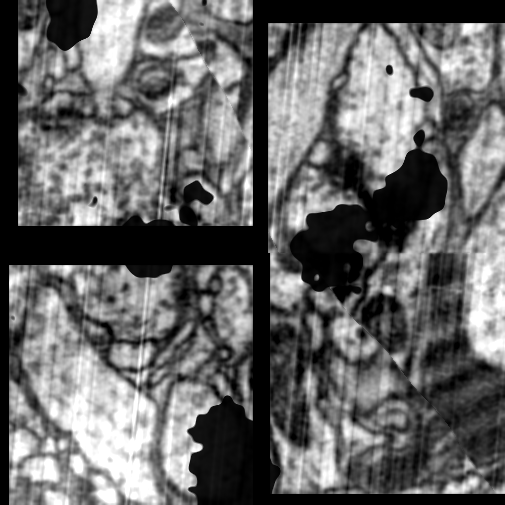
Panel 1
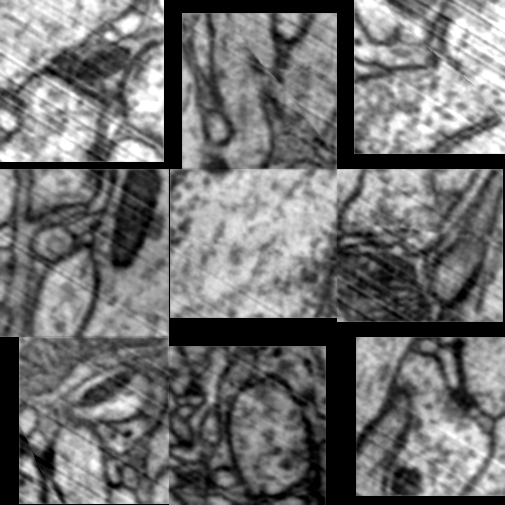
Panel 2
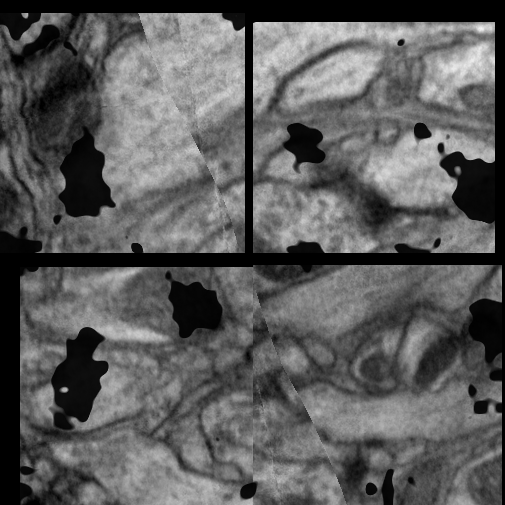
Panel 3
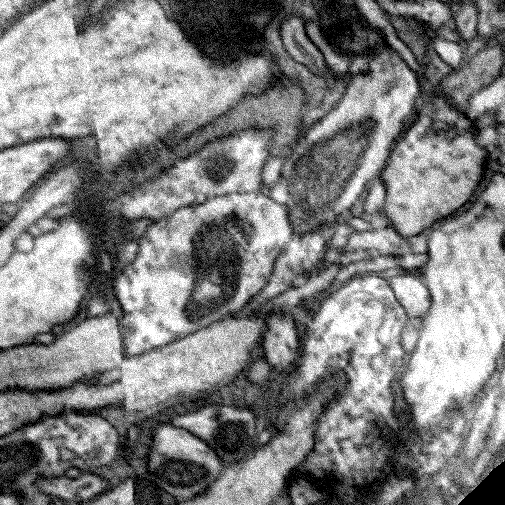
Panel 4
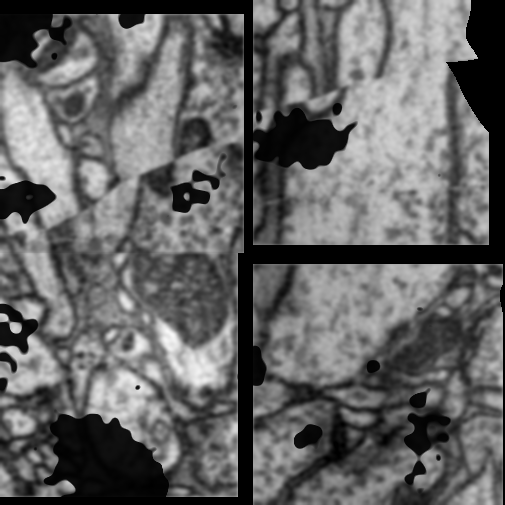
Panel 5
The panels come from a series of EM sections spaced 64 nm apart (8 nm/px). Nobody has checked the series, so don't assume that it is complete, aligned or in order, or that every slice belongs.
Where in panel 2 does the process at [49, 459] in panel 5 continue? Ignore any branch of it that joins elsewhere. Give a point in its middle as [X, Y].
[178, 426]

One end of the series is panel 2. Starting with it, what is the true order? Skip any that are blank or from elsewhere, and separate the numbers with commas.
2, 5, 3, 4, 1

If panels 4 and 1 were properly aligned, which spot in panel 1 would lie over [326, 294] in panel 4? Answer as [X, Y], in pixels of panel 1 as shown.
[184, 293]

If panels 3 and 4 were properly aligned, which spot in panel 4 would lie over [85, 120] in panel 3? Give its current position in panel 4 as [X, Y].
[212, 25]

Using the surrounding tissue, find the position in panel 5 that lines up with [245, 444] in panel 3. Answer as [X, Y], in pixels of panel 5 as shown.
[32, 266]

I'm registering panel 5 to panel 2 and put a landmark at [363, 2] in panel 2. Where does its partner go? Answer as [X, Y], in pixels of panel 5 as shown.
[177, 346]

